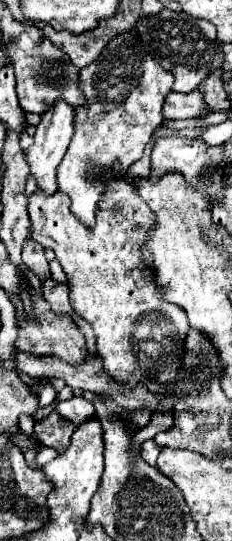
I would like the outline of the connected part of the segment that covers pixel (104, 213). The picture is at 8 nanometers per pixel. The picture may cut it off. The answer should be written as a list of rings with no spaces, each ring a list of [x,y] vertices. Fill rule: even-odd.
[[[103,171],[101,179],[105,192],[97,206],[93,229],[87,229],[71,213],[71,201],[65,193],[45,195],[35,189],[29,195],[31,239],[57,255],[71,285],[71,305],[95,329],[97,353],[103,357],[107,373],[131,387],[139,381],[163,385],[175,379],[181,369],[183,341],[189,331],[187,315],[163,297],[157,273],[141,259],[139,247],[147,239],[151,223],[155,223],[151,209],[131,184],[122,178],[111,179],[111,171]]]

